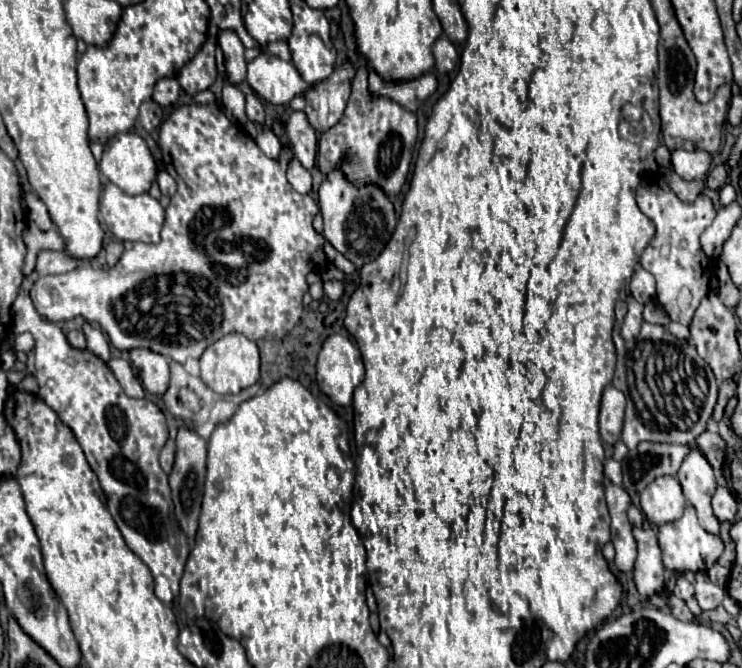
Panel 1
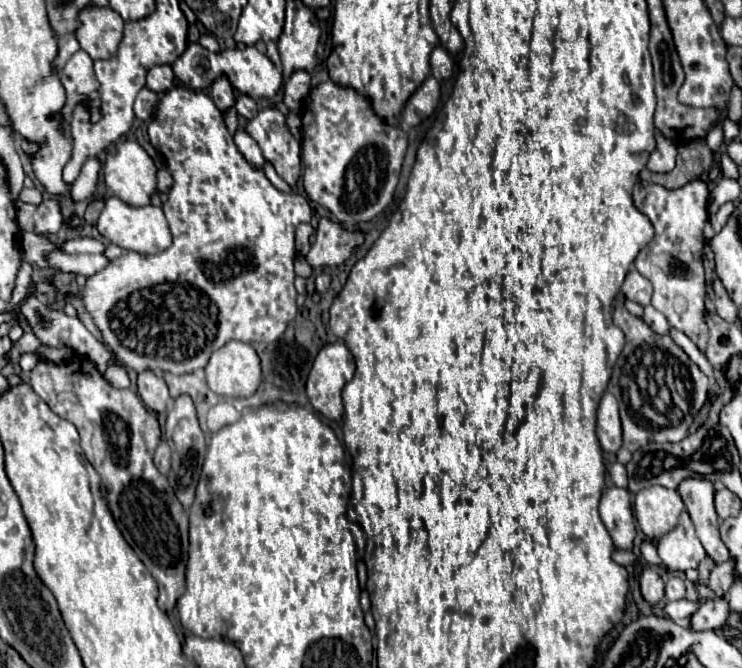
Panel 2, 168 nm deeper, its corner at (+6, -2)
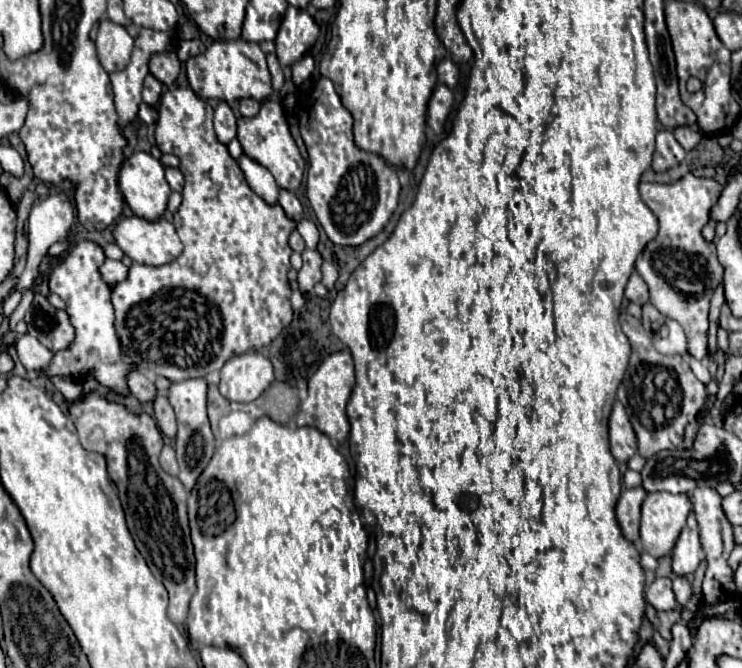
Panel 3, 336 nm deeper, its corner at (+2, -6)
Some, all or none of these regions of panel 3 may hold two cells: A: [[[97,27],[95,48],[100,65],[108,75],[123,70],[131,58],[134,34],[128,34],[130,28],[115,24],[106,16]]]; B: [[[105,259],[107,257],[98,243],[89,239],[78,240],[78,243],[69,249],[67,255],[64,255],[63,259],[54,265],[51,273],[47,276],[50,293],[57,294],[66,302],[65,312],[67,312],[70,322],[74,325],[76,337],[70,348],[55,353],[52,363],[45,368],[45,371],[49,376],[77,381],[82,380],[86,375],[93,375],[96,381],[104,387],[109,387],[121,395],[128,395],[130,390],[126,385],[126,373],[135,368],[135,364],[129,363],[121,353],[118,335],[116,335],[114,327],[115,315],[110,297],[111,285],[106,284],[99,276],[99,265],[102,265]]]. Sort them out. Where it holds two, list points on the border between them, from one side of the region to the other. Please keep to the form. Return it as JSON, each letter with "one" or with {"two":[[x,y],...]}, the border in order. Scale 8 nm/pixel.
{"A":"one","B":"one"}

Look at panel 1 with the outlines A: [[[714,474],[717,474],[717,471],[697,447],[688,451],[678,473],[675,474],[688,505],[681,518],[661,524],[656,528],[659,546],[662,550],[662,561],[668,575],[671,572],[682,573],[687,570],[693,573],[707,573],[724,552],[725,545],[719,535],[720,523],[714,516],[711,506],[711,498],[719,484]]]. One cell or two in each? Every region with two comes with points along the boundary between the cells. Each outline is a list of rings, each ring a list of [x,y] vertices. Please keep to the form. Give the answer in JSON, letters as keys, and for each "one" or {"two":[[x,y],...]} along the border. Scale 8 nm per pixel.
{"A":{"two":[[688,504],[695,510],[699,523],[704,528],[718,535]]}}

